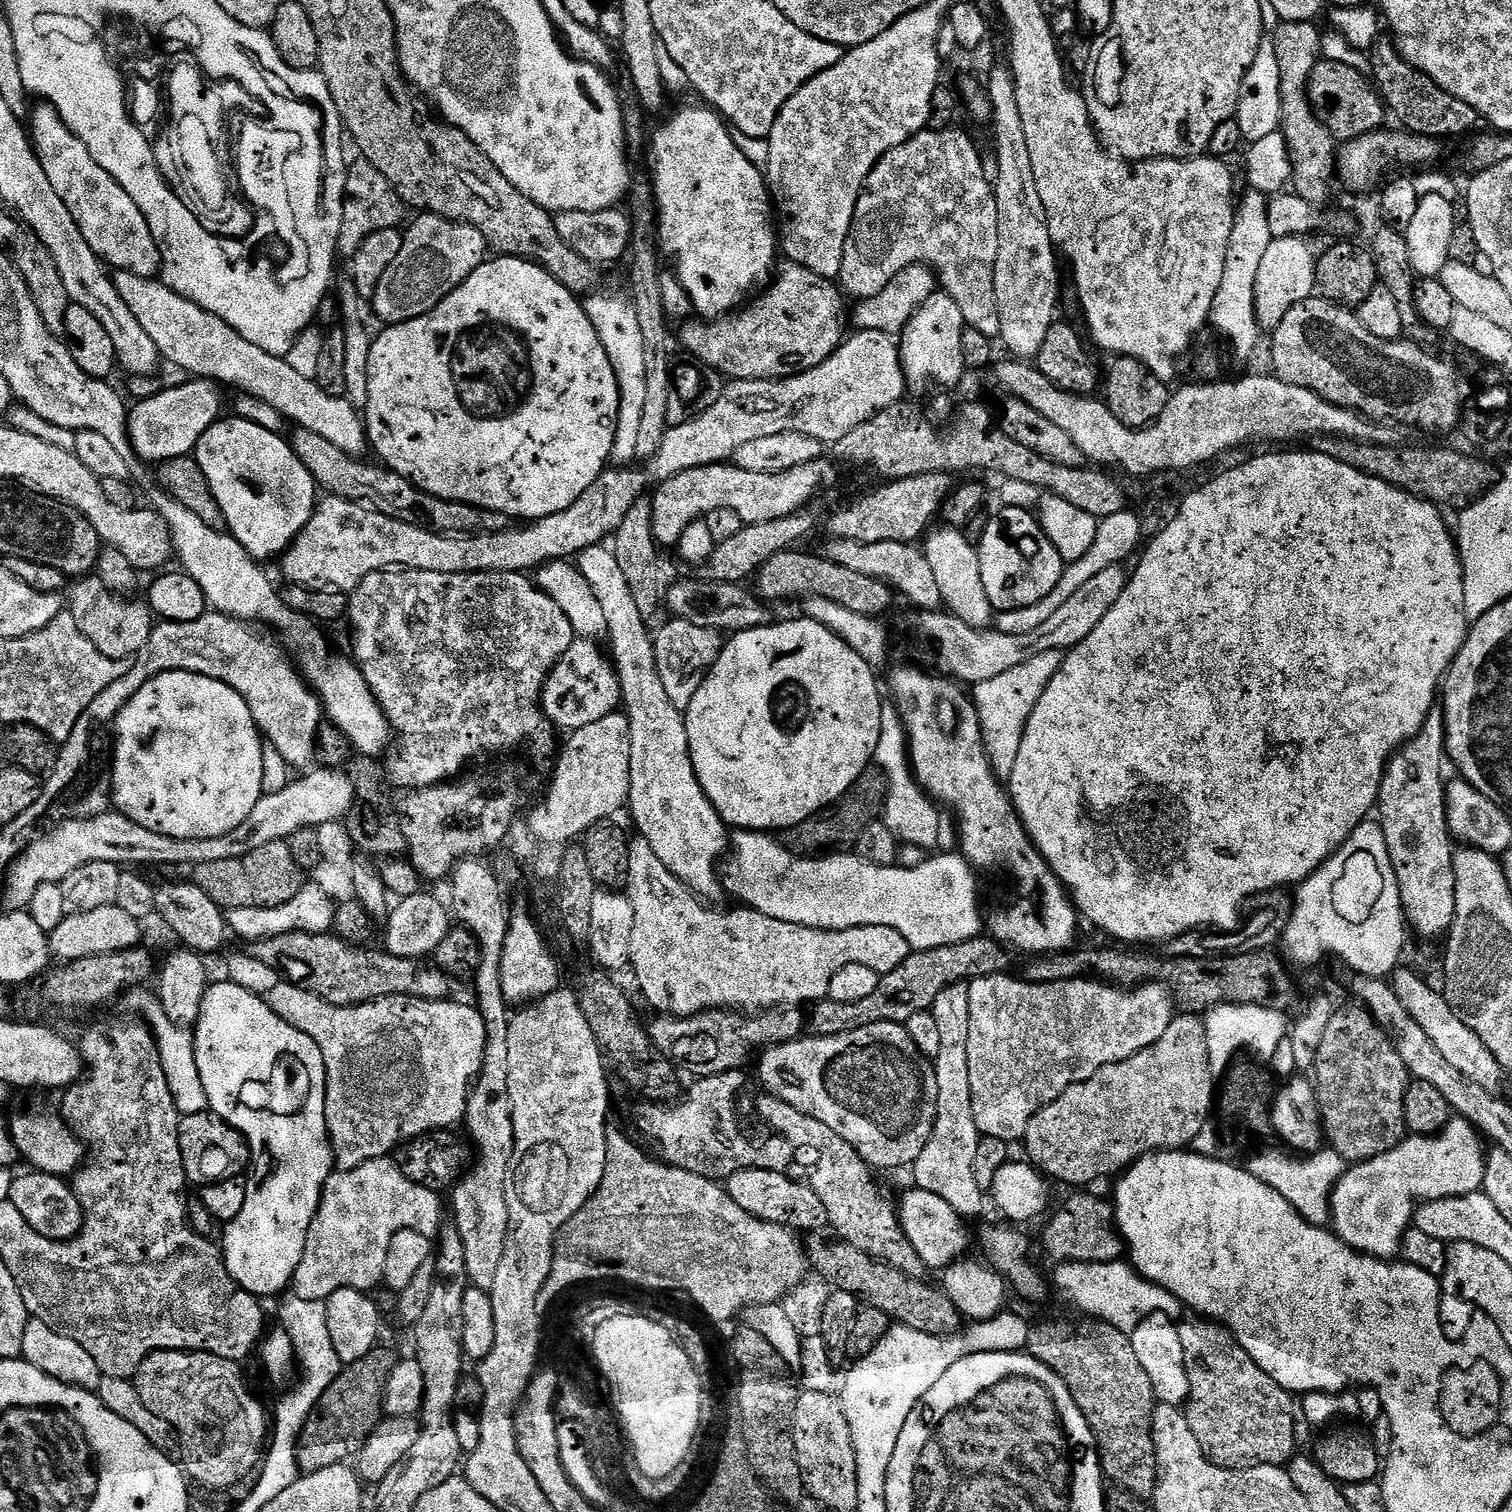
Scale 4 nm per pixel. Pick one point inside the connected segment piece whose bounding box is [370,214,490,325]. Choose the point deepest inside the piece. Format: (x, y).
(437, 255)

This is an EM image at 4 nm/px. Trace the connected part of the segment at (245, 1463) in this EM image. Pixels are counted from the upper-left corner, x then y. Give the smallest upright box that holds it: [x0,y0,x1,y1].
[134,1352,270,1490]

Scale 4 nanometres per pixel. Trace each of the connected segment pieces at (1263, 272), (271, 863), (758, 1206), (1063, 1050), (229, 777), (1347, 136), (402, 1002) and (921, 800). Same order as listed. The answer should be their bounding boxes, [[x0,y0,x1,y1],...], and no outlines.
[[1254,236,1317,333],[191,840,306,910],[726,1168,829,1234],[966,974,1174,1142],[110,672,265,840],[1307,58,1386,142],[266,982,486,1172],[874,702,941,850]]

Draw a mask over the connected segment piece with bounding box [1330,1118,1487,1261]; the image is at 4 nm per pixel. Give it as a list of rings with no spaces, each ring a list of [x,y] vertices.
[[[1453,1118],[1434,1136],[1409,1135],[1394,1150],[1378,1154],[1361,1164],[1351,1165],[1344,1177],[1332,1189],[1330,1228],[1336,1237],[1365,1256],[1377,1256],[1391,1261],[1400,1251],[1400,1243],[1408,1228],[1413,1227],[1416,1209],[1430,1200],[1445,1200],[1455,1196],[1470,1196],[1483,1189],[1486,1150],[1475,1124],[1463,1118]]]

